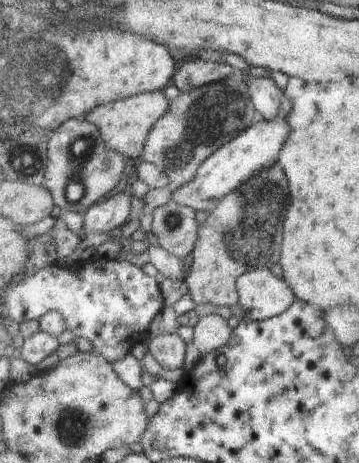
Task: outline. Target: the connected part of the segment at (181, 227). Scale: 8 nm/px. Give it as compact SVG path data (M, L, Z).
M172 201L155 212L152 231L167 251L184 259L194 254L200 240L201 225L196 214L192 207Z

